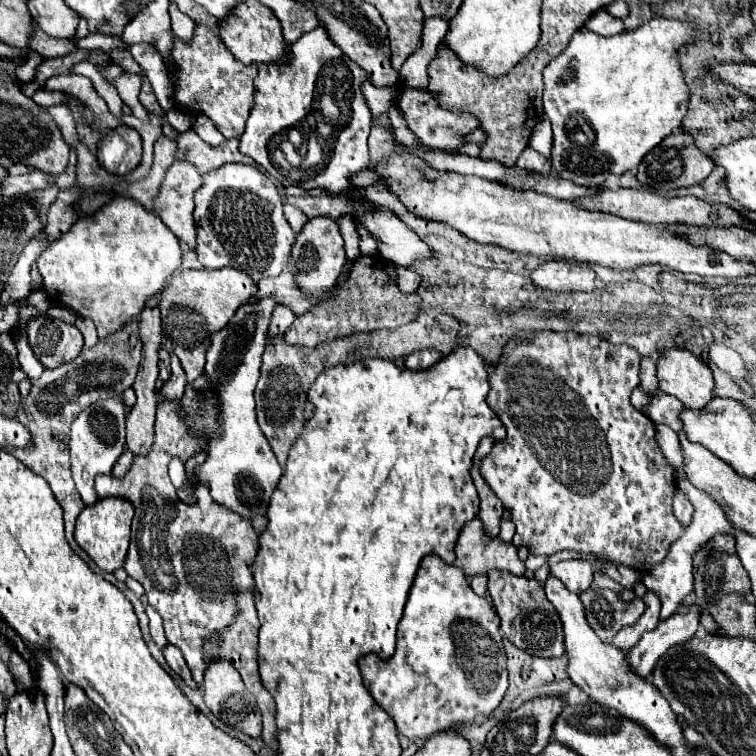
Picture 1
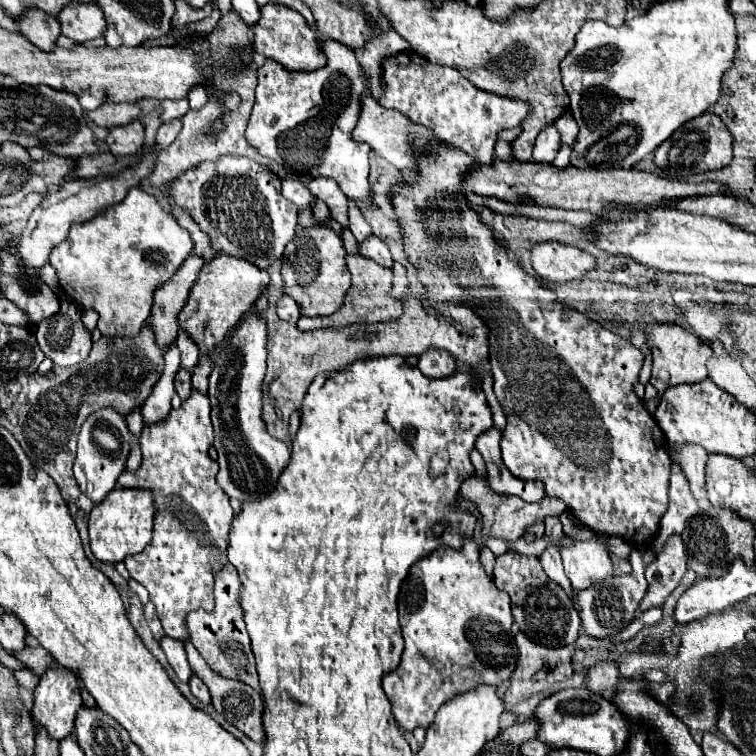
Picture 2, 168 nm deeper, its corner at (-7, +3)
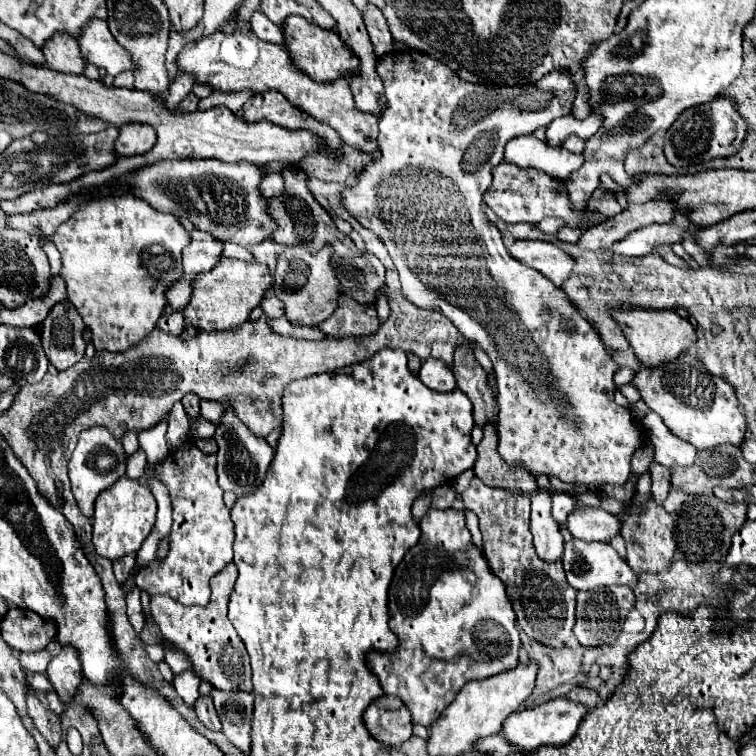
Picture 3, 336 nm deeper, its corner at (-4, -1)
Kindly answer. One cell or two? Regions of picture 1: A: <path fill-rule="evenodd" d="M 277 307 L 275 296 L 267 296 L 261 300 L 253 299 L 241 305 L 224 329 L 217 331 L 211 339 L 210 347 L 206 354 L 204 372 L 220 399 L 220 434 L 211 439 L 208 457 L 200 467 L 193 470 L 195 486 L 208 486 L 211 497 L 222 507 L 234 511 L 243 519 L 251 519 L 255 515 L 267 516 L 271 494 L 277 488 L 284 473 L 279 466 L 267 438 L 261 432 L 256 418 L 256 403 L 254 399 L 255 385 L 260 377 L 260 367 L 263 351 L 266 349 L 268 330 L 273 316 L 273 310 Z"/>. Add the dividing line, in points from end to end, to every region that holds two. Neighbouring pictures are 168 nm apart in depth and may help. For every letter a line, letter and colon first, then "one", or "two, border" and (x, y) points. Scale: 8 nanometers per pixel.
A: one

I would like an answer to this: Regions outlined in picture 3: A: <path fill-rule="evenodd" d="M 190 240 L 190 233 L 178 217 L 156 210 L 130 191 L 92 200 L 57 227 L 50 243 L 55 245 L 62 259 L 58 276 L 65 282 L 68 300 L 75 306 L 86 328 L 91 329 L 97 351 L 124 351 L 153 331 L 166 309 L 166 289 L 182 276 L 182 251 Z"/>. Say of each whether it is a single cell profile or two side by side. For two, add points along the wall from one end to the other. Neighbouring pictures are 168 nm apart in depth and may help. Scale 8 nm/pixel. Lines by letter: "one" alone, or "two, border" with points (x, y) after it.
A: one

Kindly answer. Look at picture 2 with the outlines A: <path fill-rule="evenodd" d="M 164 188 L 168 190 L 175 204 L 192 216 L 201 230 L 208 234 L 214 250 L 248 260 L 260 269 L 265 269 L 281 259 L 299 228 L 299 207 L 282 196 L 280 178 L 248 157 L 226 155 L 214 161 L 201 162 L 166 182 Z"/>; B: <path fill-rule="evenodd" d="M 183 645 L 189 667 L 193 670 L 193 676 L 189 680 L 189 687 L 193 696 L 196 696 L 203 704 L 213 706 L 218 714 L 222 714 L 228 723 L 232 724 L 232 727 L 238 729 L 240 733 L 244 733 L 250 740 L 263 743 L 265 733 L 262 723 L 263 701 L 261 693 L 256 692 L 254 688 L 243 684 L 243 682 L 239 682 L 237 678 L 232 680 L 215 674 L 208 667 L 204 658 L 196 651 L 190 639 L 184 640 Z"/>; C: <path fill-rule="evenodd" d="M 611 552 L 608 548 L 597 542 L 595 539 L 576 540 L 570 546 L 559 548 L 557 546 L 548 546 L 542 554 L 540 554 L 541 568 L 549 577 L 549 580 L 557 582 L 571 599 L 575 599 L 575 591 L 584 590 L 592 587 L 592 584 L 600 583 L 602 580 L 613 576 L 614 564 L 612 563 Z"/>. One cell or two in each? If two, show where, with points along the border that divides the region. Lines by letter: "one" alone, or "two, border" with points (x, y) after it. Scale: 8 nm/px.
A: one
B: two, border (193, 675), (196, 675), (207, 687), (211, 704)
C: two, border (559, 548), (558, 551), (564, 573), (575, 590)

